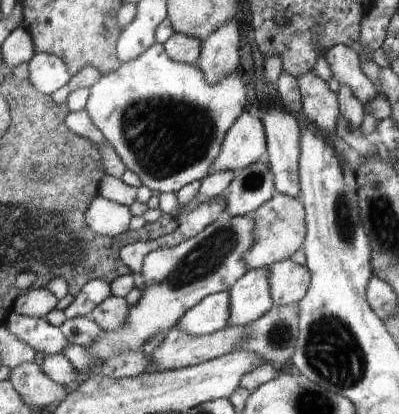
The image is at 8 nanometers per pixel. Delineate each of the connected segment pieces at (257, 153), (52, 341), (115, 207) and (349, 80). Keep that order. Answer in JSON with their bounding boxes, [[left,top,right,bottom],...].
[[210,111,267,174],[3,312,69,358],[85,196,132,237],[324,45,376,104]]

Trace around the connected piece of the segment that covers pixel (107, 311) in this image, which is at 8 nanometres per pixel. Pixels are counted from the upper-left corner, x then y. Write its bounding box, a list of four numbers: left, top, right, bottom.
[86,295,129,332]

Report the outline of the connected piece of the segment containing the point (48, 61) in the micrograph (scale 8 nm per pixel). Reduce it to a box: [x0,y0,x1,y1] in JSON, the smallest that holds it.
[28,53,71,95]

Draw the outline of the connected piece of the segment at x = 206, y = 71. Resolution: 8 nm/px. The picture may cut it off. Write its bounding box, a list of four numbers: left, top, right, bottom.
[195,17,239,86]

